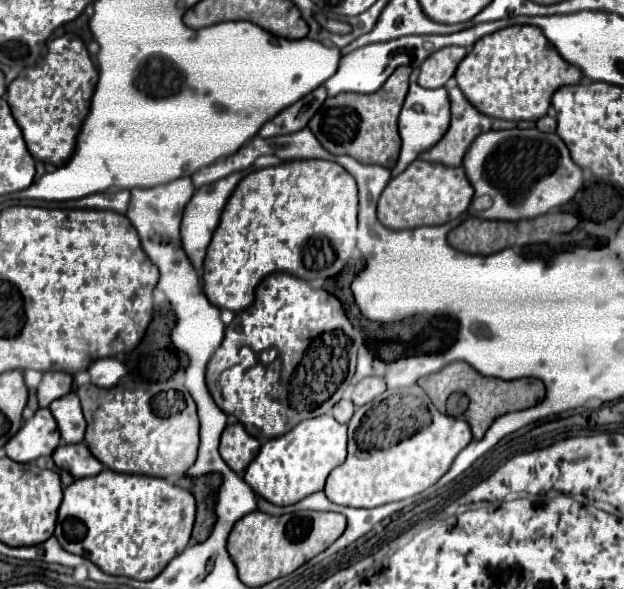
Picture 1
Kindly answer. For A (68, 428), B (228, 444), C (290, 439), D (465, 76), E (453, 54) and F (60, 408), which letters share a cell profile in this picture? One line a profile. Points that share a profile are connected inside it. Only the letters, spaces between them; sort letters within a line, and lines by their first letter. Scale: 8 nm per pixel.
A F
B
C
D
E

